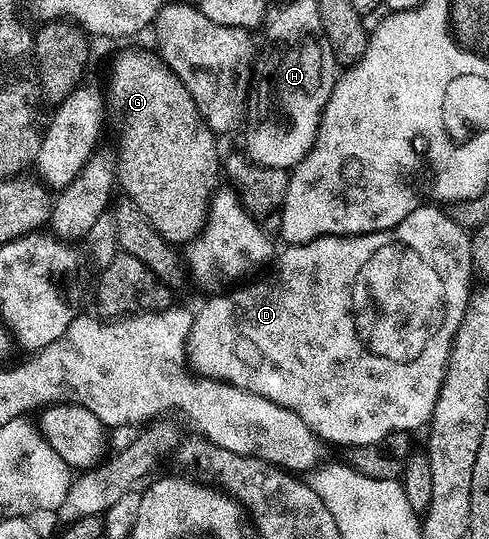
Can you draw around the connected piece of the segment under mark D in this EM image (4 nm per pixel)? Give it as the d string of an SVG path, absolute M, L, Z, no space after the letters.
M424 205L413 209L405 221L384 231L374 231L368 235L322 235L308 243L284 246L270 270L259 278L251 281L256 283L248 282L226 293L212 294L208 298L211 300L200 311L194 312L187 338L187 361L196 376L232 383L242 391L265 397L297 413L297 417L301 417L301 421L305 421L305 425L309 425L311 432L318 435L324 444L340 443L344 449L382 443L383 438L393 431L415 433L418 427L426 428L430 424L433 405L437 405L437 393L441 393L441 381L445 377L453 337L465 317L465 309L473 294L471 236L447 215L442 206Z

